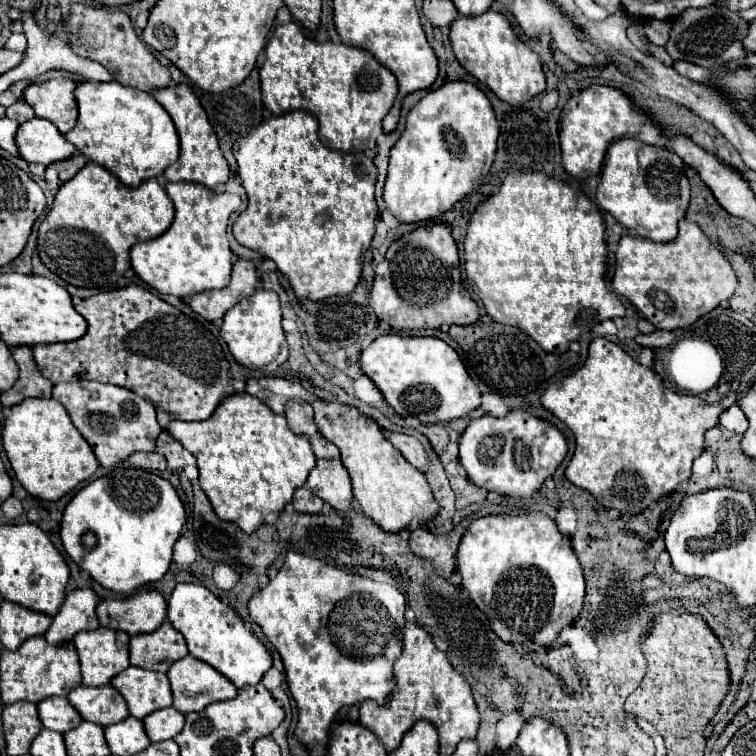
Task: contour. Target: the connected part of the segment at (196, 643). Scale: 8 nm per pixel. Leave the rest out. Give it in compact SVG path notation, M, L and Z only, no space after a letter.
M179 583L171 593L167 619L179 633L183 633L189 653L215 667L219 673L231 679L235 687L257 685L271 669L271 655L265 645L249 629L245 629L241 617L229 605L221 603L221 599L217 599L203 585Z

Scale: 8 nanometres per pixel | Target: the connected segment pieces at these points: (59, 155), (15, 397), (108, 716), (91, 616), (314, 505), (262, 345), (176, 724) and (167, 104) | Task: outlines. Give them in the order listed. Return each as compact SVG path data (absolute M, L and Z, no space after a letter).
M39 117L19 125L15 143L19 147L19 155L27 163L51 165L75 153L75 145L71 145L51 121Z
M17 347L13 349L13 359L19 365L19 381L5 393L1 393L1 403L3 407L13 407L21 403L27 397L51 397L53 383L41 375L41 371L35 365L33 359L33 349L31 347Z
M79 685L67 695L67 699L81 713L85 721L91 721L103 727L111 723L119 723L125 717L129 717L125 699L111 685L101 685L101 687Z
M75 589L67 593L65 603L61 605L59 613L53 617L45 639L49 643L67 643L79 631L93 631L99 627L99 619L95 615L99 599L93 589Z
M301 485L293 495L293 507L299 513L321 513L323 501L311 493L307 485Z
M259 289L253 293L253 297L239 301L223 317L221 337L225 339L237 363L251 369L267 369L267 373L273 373L289 357L289 345L285 339L285 331L281 327L281 305L277 293Z
M173 707L155 711L143 719L145 731L153 743L173 739L177 733L183 731L183 721L185 721L185 715Z
M179 83L173 87L155 89L155 91L151 91L151 95L171 115L171 119L177 127L177 133L179 133L179 141L181 141L181 155L173 165L169 165L169 169L165 169L165 179L167 181L193 181L193 183L205 185L209 189L223 185L229 177L229 165L219 149L217 137L213 133L213 127L209 125L207 113L201 107L197 95L191 91L191 87L187 83Z

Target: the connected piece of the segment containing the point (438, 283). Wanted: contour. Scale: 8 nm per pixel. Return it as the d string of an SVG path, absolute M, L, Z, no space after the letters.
M429 225L405 233L385 253L385 259L375 269L375 283L371 289L371 307L381 321L387 321L395 331L439 329L443 325L471 325L479 319L479 307L461 283L457 243L449 225Z

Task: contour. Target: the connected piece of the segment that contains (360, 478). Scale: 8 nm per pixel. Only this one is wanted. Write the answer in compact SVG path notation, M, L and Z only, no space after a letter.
M315 401L313 409L319 431L341 451L341 461L353 483L355 501L383 531L397 533L401 529L409 529L415 519L427 525L437 515L439 505L433 499L425 475L407 463L405 457L401 457L401 451L387 441L385 431L375 419L339 401Z

